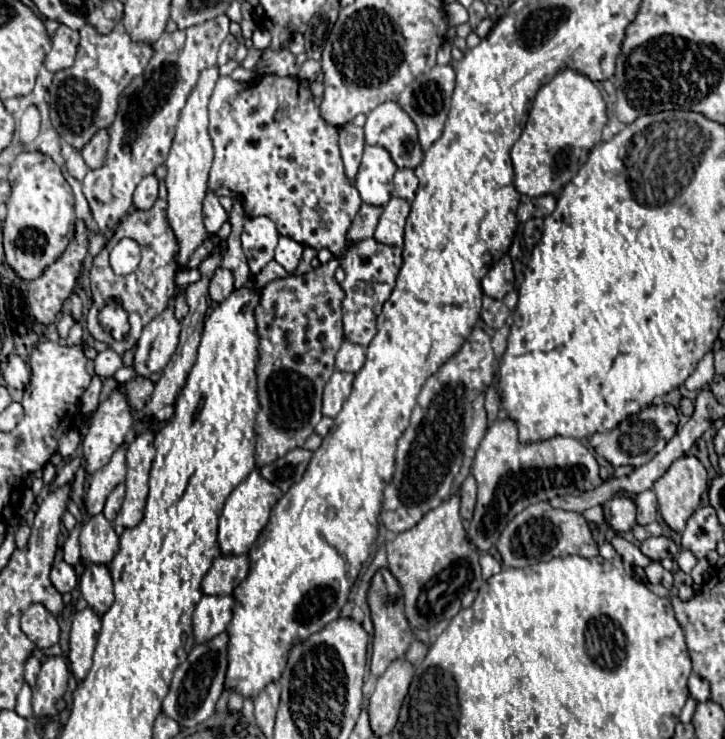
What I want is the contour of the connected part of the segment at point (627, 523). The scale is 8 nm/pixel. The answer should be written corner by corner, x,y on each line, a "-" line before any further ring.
615,496
603,504
605,510
605,522
615,532
627,532
635,526
635,502
629,496

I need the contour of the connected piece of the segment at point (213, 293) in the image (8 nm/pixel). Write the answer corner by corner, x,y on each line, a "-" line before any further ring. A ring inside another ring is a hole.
217,268
209,282
209,296
215,302
223,302
233,292
233,272
225,268

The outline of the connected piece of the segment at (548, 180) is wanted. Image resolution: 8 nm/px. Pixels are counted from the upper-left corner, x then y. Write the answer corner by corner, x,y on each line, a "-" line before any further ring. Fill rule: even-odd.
573,70
555,74
555,78
537,92
527,126
511,148
517,192
531,198
557,194
585,164
589,150
601,142
605,124
605,100
591,80

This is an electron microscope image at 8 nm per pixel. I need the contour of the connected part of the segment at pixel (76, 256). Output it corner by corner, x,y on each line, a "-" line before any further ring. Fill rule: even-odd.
77,222
77,236
69,242
69,246
63,252
63,256
55,264
51,264
43,272
43,276
39,276
37,280
29,282
29,306
31,306
31,312
37,318
37,322
47,326
47,324
57,320
57,316
59,316
59,312
63,308
63,302
69,298
69,294
73,292
73,288
77,284
77,278
81,274
85,256
87,256
87,230
85,230
83,222

